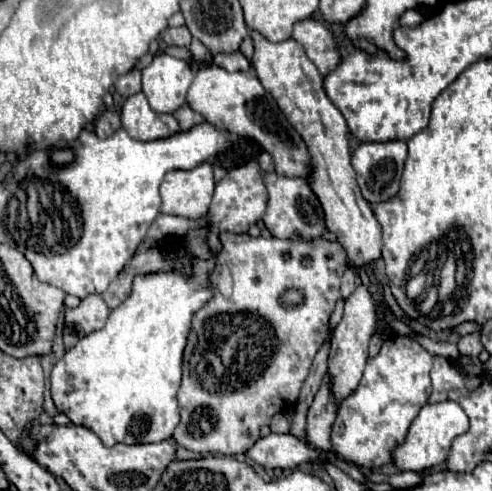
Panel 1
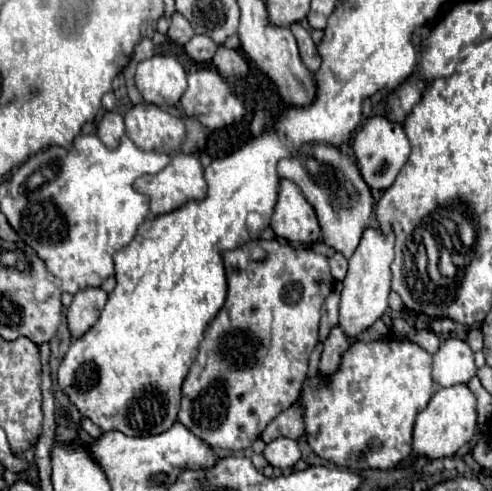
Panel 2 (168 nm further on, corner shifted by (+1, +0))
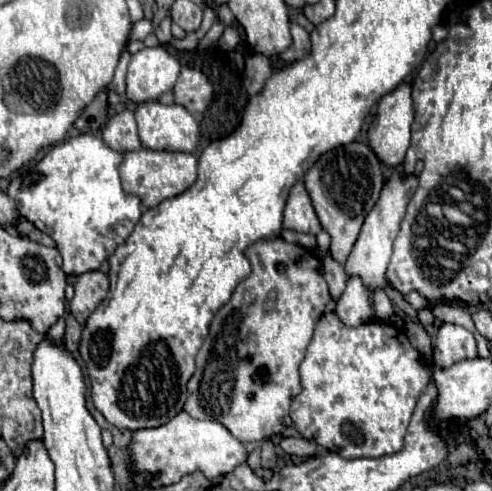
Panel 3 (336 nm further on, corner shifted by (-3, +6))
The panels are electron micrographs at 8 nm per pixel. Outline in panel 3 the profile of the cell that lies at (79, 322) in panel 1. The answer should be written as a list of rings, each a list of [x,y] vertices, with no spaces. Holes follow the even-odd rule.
[[[88,271],[78,277],[74,283],[74,299],[70,301],[70,313],[76,317],[80,325],[86,323],[88,315],[100,305],[100,301],[108,295],[110,281],[102,271]]]

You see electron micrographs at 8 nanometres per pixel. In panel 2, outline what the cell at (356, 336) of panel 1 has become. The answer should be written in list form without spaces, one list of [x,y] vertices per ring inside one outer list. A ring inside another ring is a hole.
[[[366,227],[358,249],[348,259],[348,273],[342,281],[342,301],[340,301],[340,327],[356,339],[364,329],[368,329],[376,319],[380,319],[388,309],[390,293],[390,263],[394,259],[394,235],[382,233],[380,229]]]

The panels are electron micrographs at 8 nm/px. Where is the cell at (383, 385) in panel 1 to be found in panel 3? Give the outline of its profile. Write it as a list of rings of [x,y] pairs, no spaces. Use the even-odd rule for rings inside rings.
[[[328,313],[322,315],[316,325],[306,359],[300,365],[300,379],[302,391],[292,399],[290,407],[294,429],[300,431],[304,439],[316,441],[316,445],[328,451],[340,453],[340,457],[356,459],[384,457],[402,449],[414,405],[426,391],[426,385],[432,379],[432,371],[422,363],[420,353],[412,347],[402,329],[382,321],[372,321],[360,327],[346,327],[334,313]]]

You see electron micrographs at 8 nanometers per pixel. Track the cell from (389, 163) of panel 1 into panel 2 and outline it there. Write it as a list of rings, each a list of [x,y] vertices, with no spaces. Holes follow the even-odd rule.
[[[386,115],[370,117],[366,125],[356,133],[352,147],[354,147],[354,155],[358,159],[364,181],[376,191],[388,189],[394,183],[396,175],[400,173],[400,169],[404,167],[410,155],[410,143],[404,133],[404,127],[396,121],[390,121]]]

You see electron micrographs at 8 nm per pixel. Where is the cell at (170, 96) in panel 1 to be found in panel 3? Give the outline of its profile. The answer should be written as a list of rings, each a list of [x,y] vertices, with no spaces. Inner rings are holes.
[[[144,47],[132,55],[126,75],[126,95],[134,103],[158,99],[162,93],[172,91],[180,75],[180,61],[168,53],[166,47]]]

